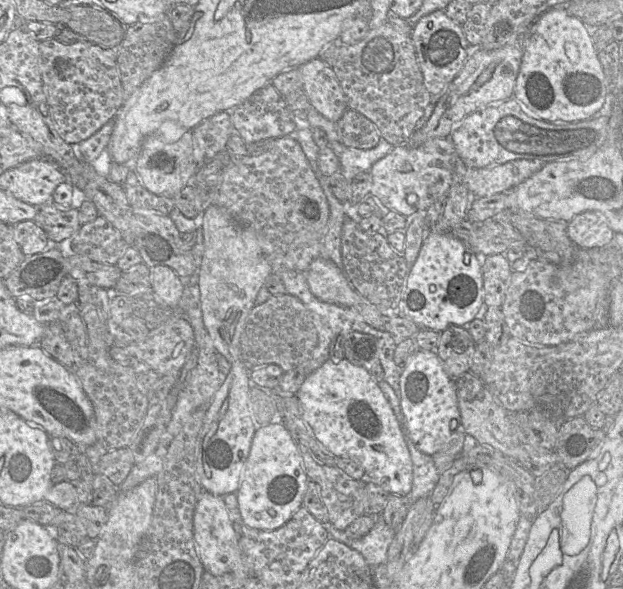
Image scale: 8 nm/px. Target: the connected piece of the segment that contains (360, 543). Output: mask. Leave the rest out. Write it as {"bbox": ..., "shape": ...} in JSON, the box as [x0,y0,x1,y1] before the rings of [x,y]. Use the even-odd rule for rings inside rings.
{"bbox":[327,517,396,569],"shape":[[[380,517],[377,518],[374,526],[367,534],[355,539],[350,538],[344,530],[327,526],[329,537],[358,551],[372,569],[385,564],[387,551],[396,530],[389,528]]]}

